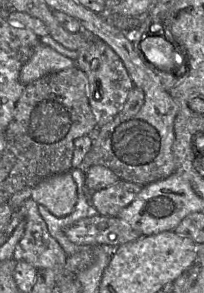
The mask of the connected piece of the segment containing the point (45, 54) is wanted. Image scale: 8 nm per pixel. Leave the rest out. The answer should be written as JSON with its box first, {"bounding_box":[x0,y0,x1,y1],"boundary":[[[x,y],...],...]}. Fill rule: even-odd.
{"bounding_box":[19,43,76,85],"boundary":[[[39,43],[31,58],[21,68],[19,80],[23,85],[27,85],[45,75],[73,67],[76,67],[76,61]]]}

